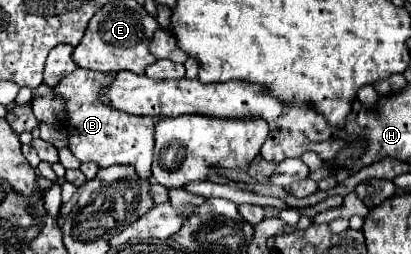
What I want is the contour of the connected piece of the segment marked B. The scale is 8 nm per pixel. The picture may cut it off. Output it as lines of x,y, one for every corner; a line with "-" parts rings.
75,69
71,75
63,77
53,91
63,97
65,113
67,113
67,137
69,149
81,161
93,161
99,167
109,165
133,165
137,175
143,181
151,179
151,163
153,163
153,117
133,117
127,113
119,113
109,105
103,105
99,99
101,91
111,87
113,75
107,73
91,73
87,69

